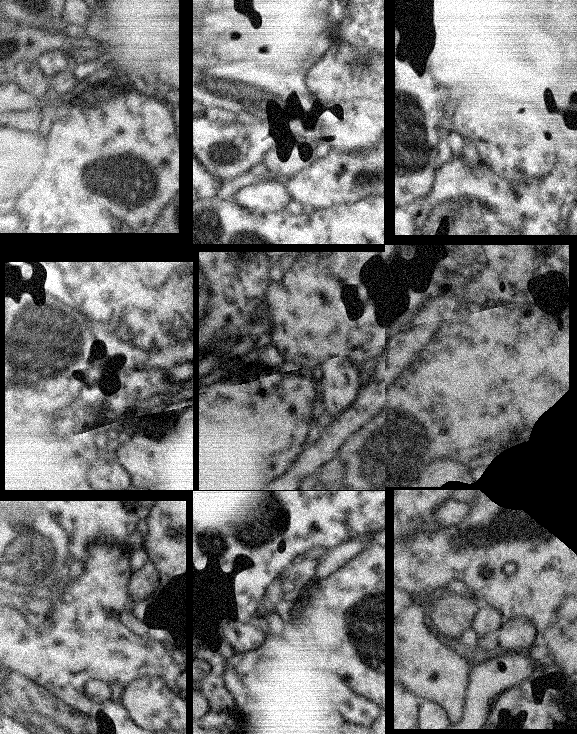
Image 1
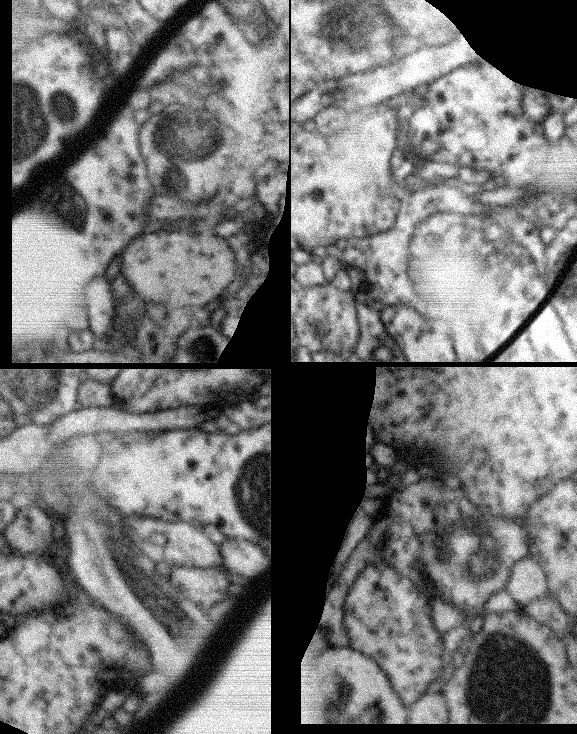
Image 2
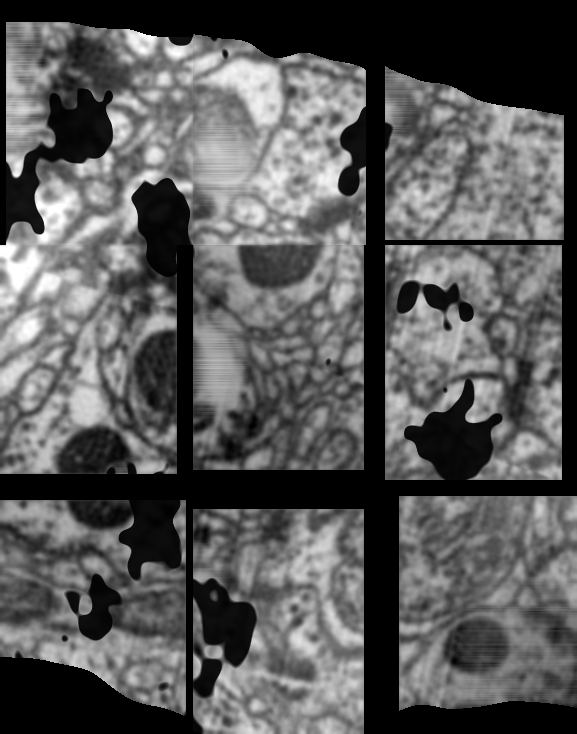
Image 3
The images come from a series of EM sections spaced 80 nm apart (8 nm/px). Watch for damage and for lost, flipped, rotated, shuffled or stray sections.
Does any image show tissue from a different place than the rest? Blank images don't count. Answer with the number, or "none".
none

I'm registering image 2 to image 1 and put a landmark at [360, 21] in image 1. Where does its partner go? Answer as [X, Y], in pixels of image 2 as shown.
[70, 675]

